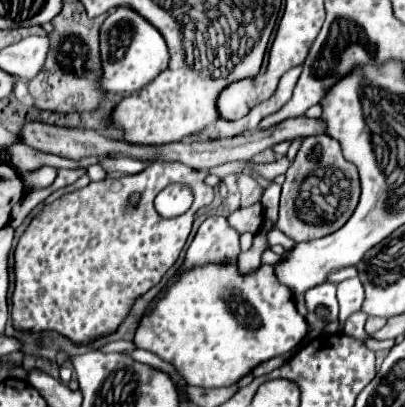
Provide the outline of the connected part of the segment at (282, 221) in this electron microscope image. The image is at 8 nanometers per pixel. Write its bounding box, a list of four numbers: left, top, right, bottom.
[275,135,359,243]

